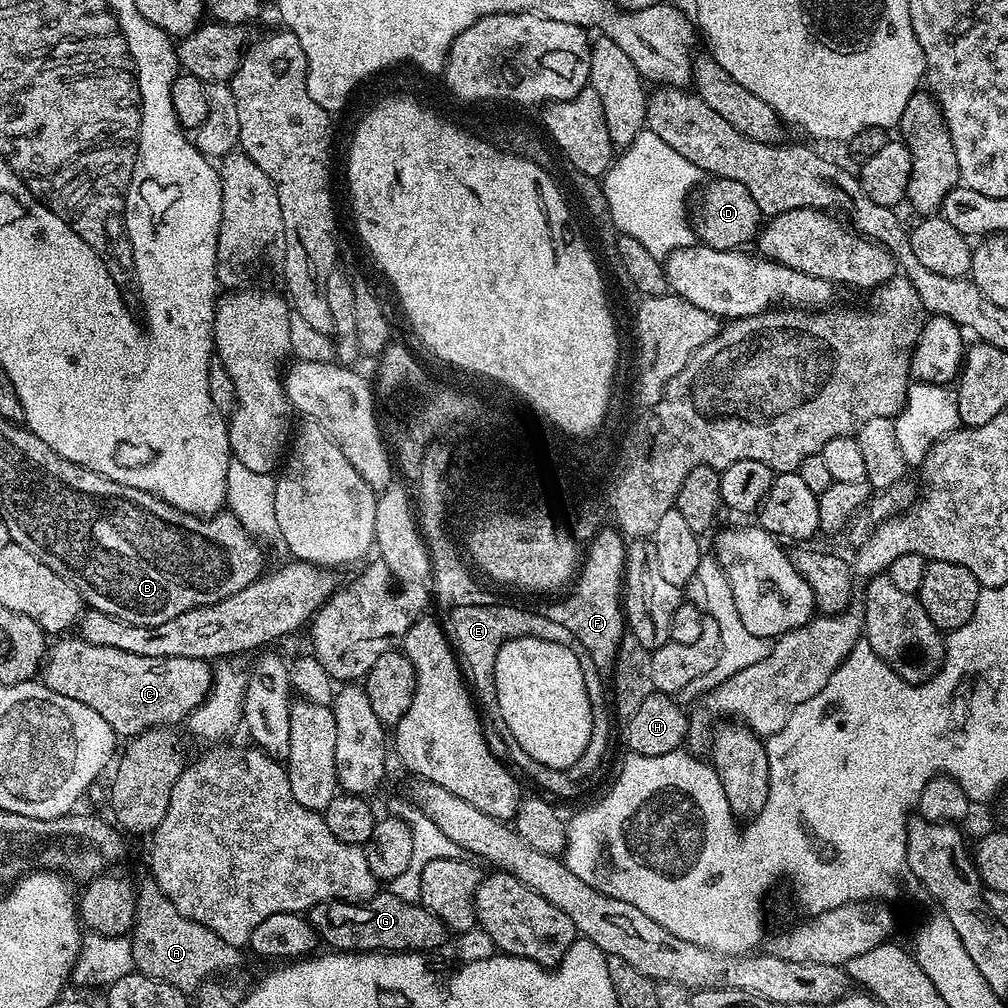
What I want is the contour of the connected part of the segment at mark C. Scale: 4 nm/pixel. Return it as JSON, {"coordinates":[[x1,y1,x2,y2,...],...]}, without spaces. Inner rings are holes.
{"coordinates":[[76,634,57,640,60,641,46,652,43,684,102,714,120,738,131,738,148,728,176,726,179,720,187,721,212,688,214,672,206,660,146,658,142,654,114,650,114,646,94,646]]}

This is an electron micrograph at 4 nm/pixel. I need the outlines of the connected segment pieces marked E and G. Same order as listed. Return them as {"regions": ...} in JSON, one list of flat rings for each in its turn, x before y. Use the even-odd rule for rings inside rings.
{"regions":[[[491,602,454,607,447,611,446,616,448,616,444,620,446,635,457,654,461,671,470,681,470,688,475,696,479,711,485,715,482,720,484,737,492,753,495,756,503,757,506,755,504,753,505,745,509,763,514,766,517,764,538,787,545,788,545,790,540,790,545,793,553,792,553,794,548,793,553,797,564,796,567,792,574,791,576,784,582,783,587,776,594,775,599,770,600,764,604,764,606,760,606,757,600,753,600,748,587,748,584,751,583,760,570,769,570,774,566,774,565,769,562,768,542,766,538,762,534,762,534,758,530,758,530,754,526,754,526,750,522,750,522,746,519,746,518,742,508,735,506,722,498,710,496,687,493,682,494,663,498,650,506,641,516,637,536,636,547,639,550,634,547,620,542,616,536,616,530,610,520,610,508,604,491,604]],[[390,890,377,891,369,900,349,902,337,900,308,909,307,920,316,928,316,935,337,952,419,952,432,954,435,948,450,940,446,925,419,904,398,898]]]}

